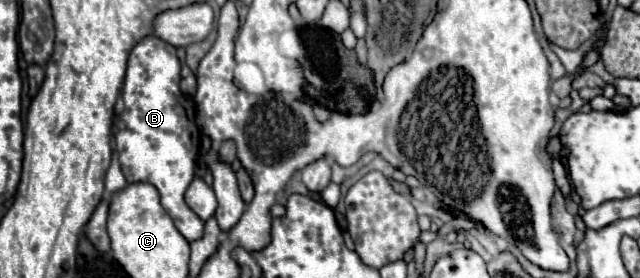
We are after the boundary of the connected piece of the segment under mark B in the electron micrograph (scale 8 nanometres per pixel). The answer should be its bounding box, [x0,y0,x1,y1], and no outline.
[114,35,204,239]

